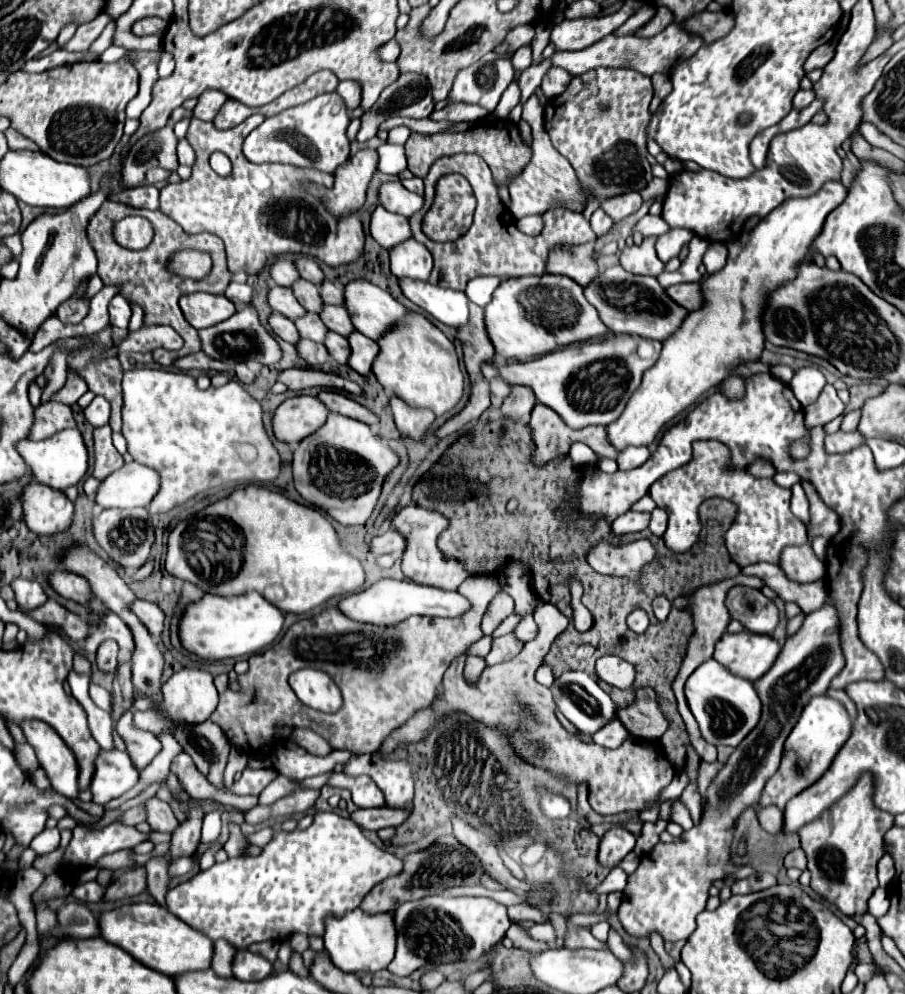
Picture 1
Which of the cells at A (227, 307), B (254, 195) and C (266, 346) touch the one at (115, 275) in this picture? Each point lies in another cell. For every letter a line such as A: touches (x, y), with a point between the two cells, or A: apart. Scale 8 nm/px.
A: touches (190, 293)
B: touches (197, 234)
C: touches (199, 340)

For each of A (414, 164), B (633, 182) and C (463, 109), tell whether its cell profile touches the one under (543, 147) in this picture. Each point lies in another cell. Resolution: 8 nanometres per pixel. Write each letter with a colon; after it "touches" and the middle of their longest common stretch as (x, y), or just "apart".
A: touches (522, 169)
B: touches (562, 155)
C: apart

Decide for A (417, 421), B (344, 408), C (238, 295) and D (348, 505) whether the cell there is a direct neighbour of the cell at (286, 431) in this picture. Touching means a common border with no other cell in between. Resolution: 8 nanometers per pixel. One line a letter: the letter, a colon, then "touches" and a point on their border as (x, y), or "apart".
A: apart
B: touches (323, 403)
C: apart
D: touches (313, 432)

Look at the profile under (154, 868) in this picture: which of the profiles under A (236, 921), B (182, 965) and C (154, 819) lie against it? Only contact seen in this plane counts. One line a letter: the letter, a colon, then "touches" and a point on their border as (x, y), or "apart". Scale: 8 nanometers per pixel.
A: touches (165, 898)
B: touches (160, 905)
C: apart

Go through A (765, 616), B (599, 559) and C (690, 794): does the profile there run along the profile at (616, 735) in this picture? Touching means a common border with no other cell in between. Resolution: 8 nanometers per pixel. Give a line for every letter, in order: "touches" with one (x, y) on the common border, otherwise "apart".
A: apart
B: apart
C: apart

